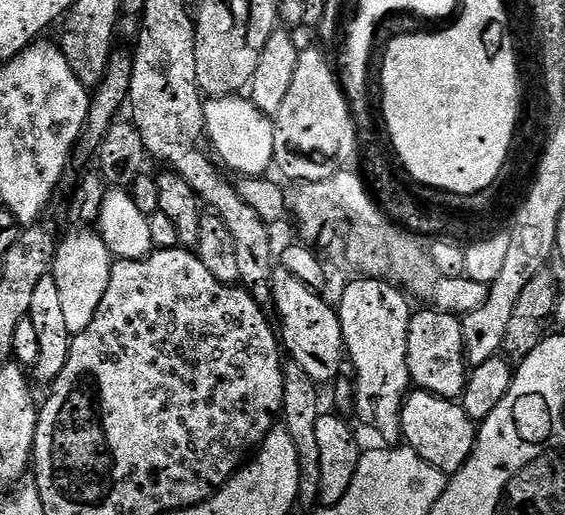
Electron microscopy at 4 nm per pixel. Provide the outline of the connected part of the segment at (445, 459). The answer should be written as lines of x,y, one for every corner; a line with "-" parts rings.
415,389
402,409
402,435
409,449
414,450
441,474
453,476
464,468
478,442
478,426
457,401
438,398
426,390

